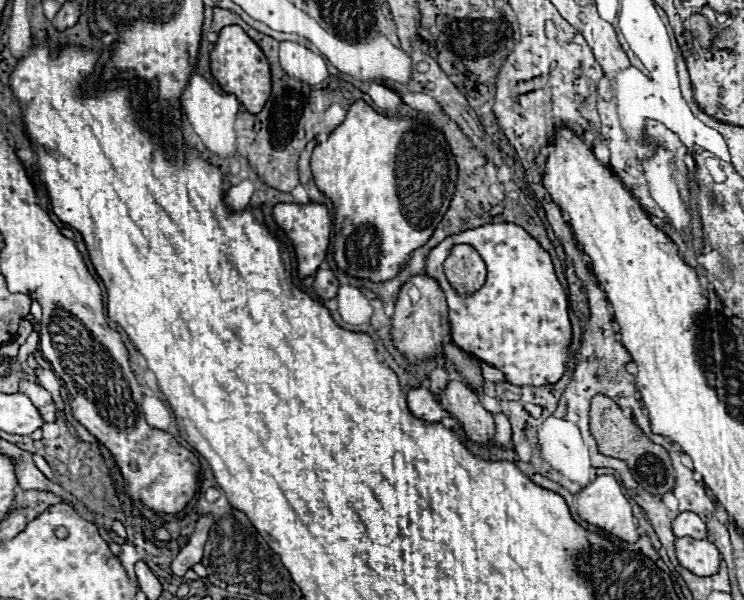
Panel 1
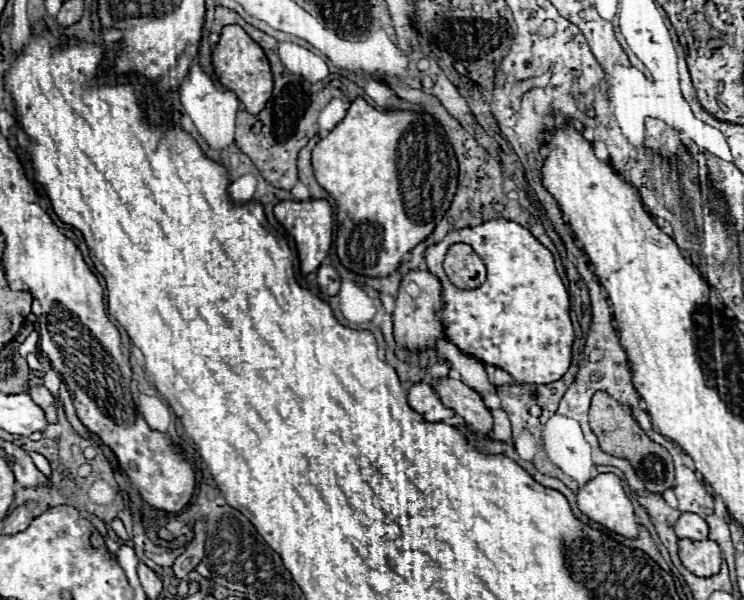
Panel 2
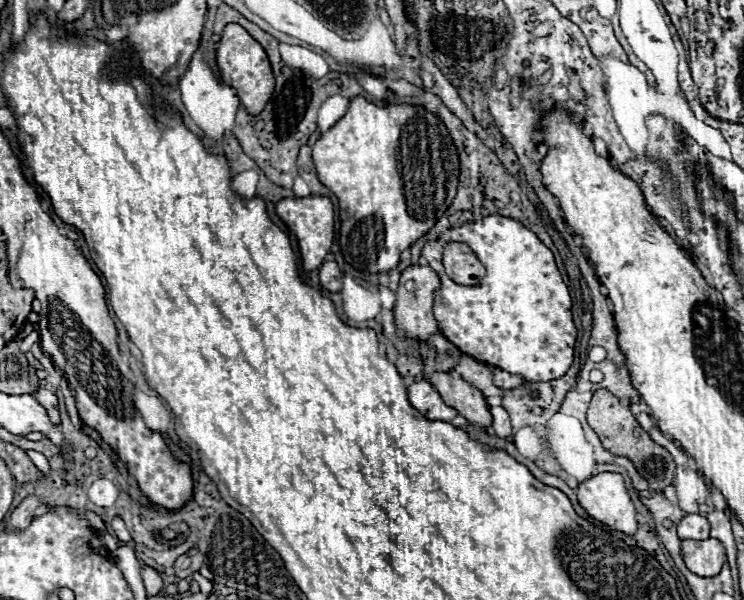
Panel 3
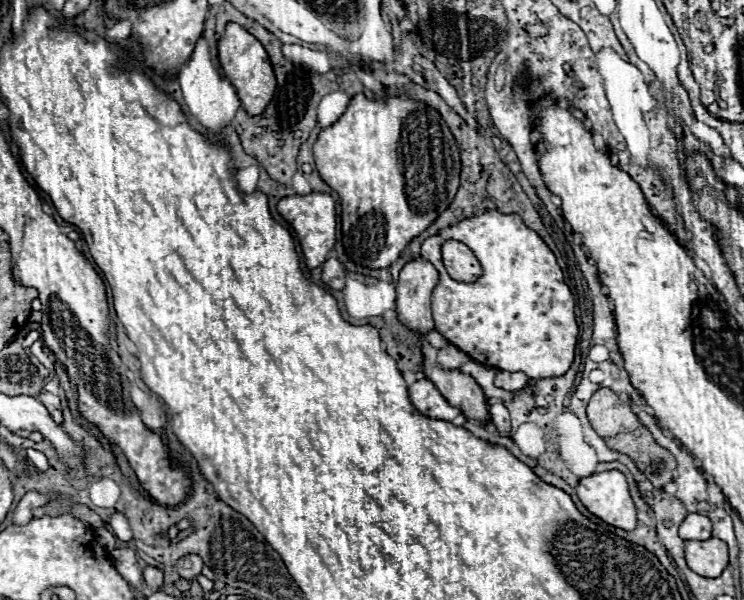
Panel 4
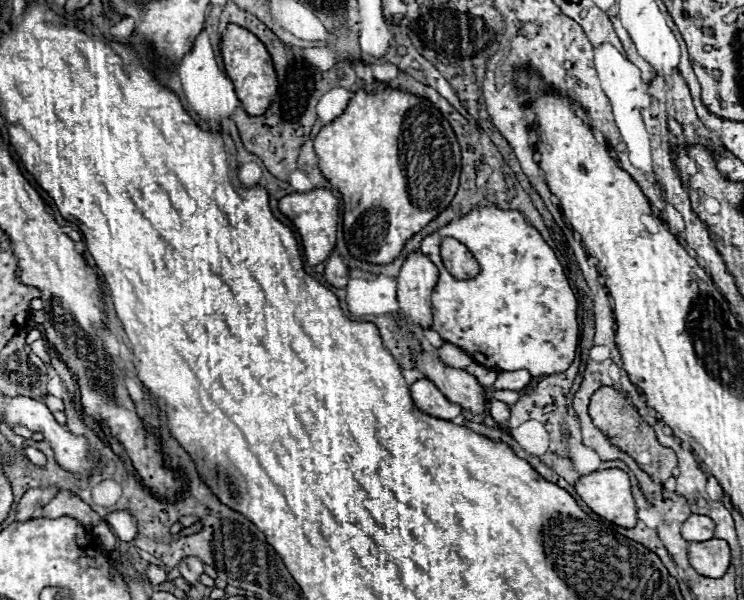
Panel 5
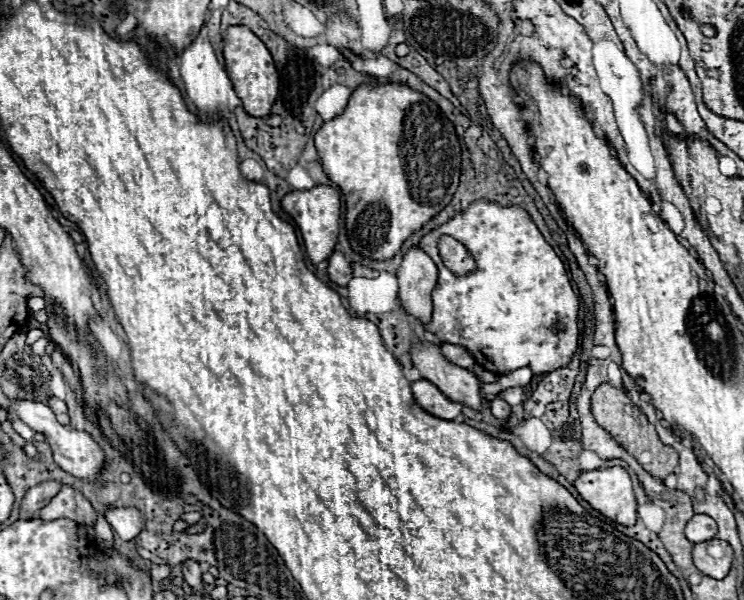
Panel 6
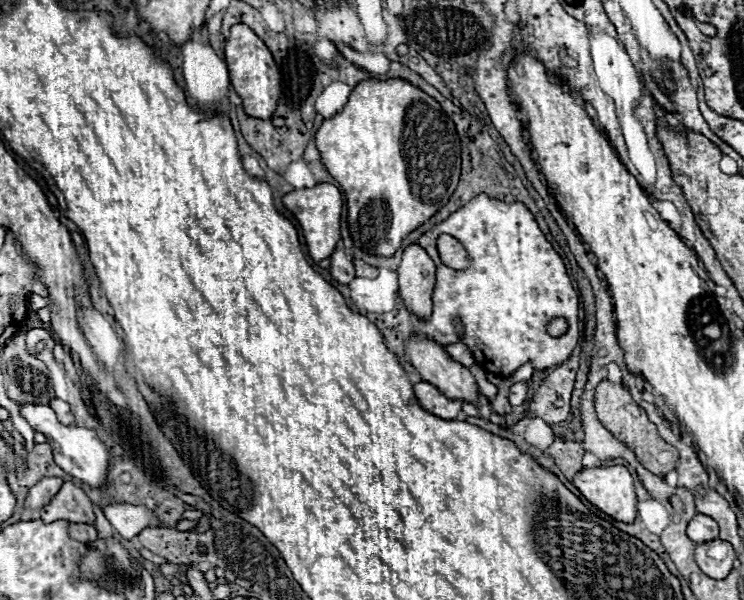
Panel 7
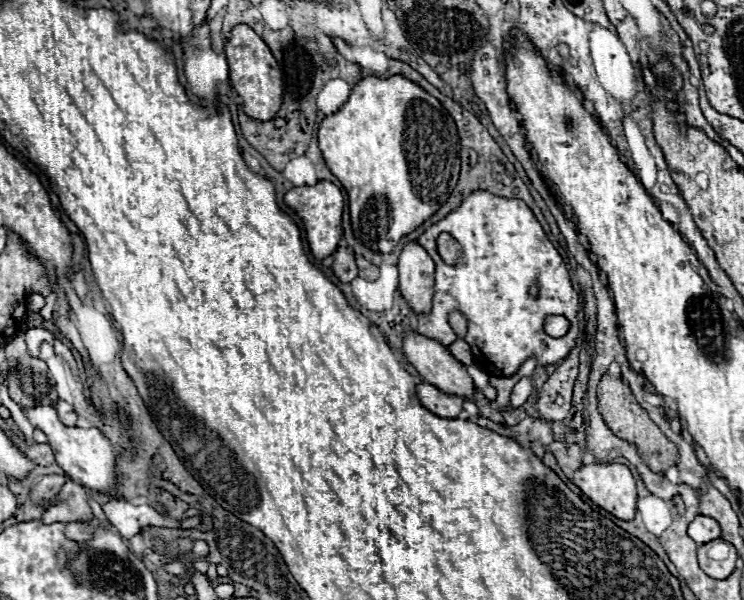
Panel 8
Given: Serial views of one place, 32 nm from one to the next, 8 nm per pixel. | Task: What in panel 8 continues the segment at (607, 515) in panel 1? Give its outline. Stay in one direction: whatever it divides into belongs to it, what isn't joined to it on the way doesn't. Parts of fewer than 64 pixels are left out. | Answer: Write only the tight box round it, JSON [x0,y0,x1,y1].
[572,462,636,520]

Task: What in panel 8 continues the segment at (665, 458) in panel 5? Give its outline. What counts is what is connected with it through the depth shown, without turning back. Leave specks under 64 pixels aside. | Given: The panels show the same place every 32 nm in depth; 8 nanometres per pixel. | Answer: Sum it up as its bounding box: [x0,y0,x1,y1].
[598,372,678,472]

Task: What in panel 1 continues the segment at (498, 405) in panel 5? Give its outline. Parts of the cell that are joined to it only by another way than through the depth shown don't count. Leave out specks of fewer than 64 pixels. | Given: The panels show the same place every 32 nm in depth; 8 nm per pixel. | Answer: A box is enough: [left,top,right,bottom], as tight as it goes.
[494,412,512,448]

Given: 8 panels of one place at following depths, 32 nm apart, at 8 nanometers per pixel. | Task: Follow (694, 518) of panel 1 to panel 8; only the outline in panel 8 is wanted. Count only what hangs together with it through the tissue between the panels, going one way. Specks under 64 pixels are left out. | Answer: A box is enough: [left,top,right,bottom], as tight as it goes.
[688,516,722,544]

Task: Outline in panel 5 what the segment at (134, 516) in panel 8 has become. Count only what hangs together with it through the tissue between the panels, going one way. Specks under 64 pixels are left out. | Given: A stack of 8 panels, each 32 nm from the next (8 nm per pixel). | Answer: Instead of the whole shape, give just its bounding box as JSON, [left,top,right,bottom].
[106,510,138,542]

